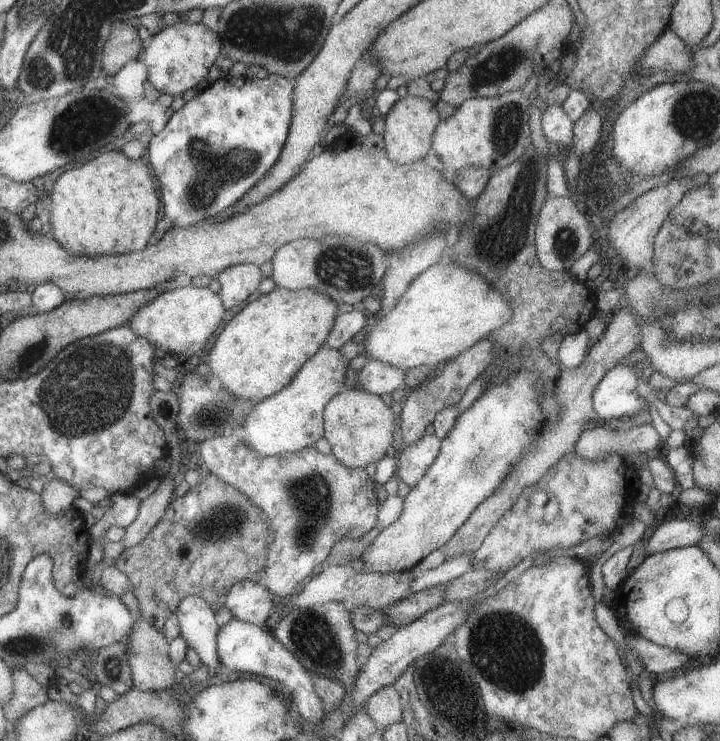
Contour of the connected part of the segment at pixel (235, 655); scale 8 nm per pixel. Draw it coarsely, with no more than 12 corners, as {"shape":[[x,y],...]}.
{"shape":[[231,618],[217,630],[222,667],[285,684],[302,722],[325,712],[313,677],[273,634]]}

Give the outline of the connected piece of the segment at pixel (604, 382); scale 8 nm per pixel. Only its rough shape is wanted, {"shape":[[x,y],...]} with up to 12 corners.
{"shape":[[615,364],[592,392],[597,421],[646,408],[635,390],[645,379],[632,364]]}

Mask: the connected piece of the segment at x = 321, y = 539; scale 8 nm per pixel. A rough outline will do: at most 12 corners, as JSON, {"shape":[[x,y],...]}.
{"shape":[[194,446],[265,512],[263,585],[283,598],[376,526],[363,468],[314,446]]}

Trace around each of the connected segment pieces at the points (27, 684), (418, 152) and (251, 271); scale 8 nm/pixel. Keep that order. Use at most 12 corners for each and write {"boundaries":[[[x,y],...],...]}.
{"boundaries":[[[12,669],[13,698],[2,704],[9,722],[48,701],[47,686]],[[411,95],[383,117],[389,160],[422,160],[440,121],[435,103]],[[235,264],[215,276],[224,308],[243,302],[263,279],[258,265]]]}

